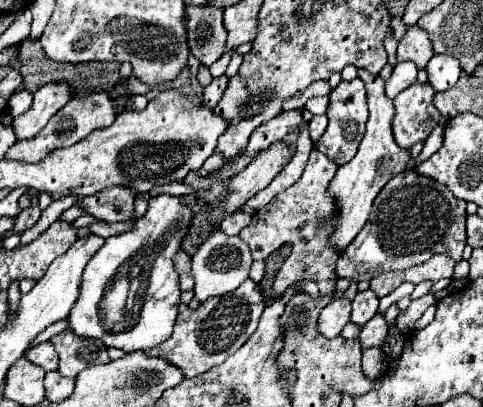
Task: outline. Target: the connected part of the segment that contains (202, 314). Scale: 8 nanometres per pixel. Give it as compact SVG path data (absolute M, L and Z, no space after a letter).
M246 279L234 293L226 297L210 297L208 301L200 303L198 309L186 309L178 313L174 333L162 345L148 351L148 355L162 357L168 363L176 365L184 377L198 377L212 369L214 365L224 363L232 353L236 353L246 339L254 333L258 319L264 311L262 295L252 279Z

